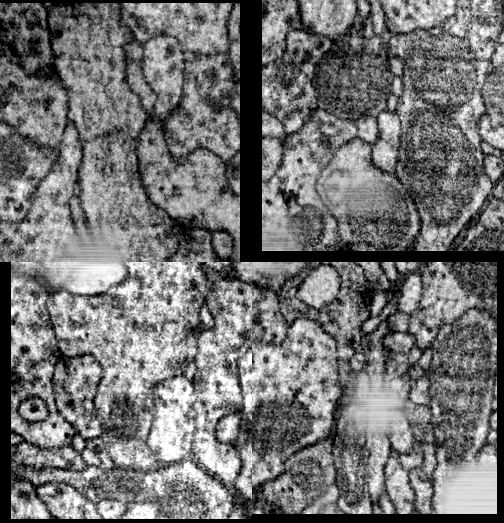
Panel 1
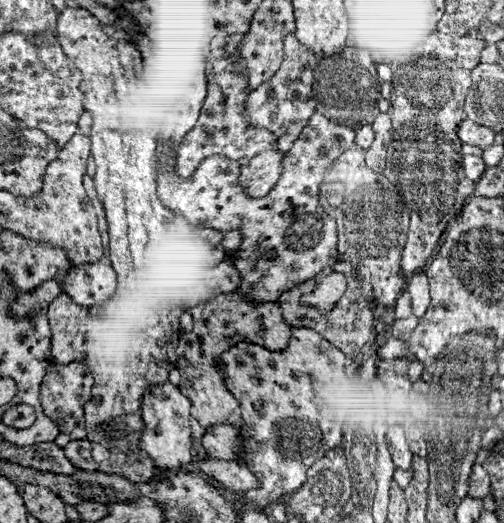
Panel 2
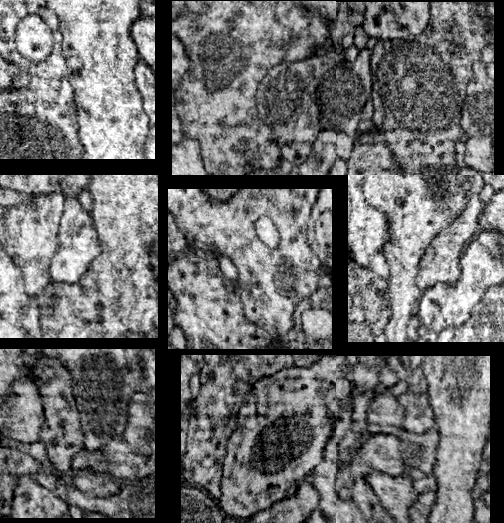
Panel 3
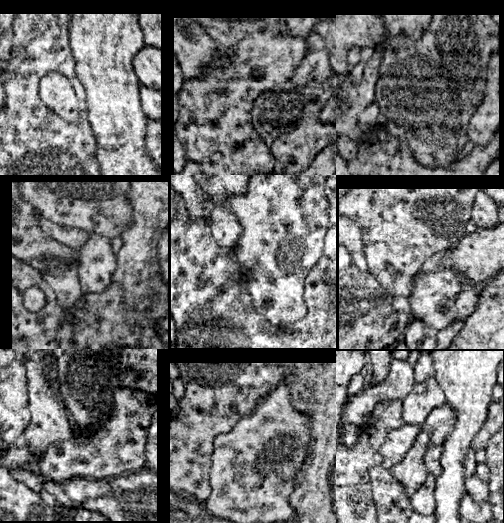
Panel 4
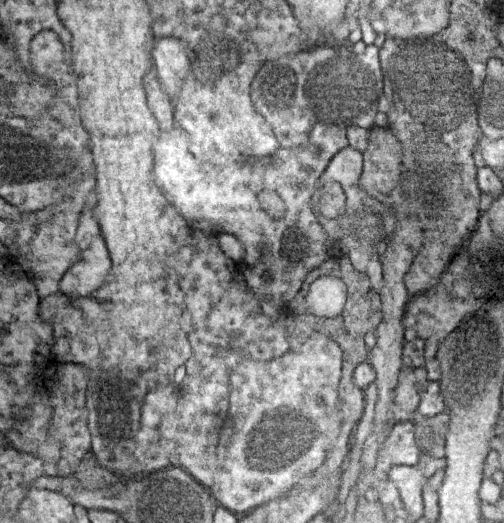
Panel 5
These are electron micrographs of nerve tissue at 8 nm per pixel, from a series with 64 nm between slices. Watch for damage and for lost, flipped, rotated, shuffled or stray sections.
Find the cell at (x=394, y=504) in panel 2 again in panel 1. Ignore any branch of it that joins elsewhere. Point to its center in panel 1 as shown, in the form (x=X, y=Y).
(x=397, y=479)

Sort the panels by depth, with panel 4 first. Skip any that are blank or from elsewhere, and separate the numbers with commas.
4, 3, 5, 1, 2

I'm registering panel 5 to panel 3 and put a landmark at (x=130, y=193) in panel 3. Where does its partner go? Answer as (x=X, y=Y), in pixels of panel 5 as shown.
(x=136, y=203)

